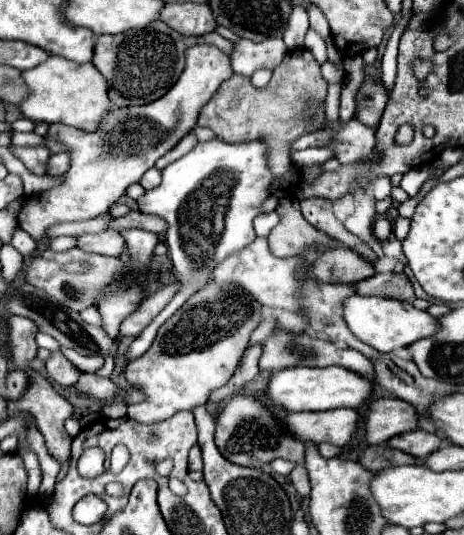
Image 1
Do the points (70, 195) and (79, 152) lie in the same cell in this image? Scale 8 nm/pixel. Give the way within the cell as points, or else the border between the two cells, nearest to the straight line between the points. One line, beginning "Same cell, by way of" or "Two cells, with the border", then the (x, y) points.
Same cell, by way of (80, 174)

